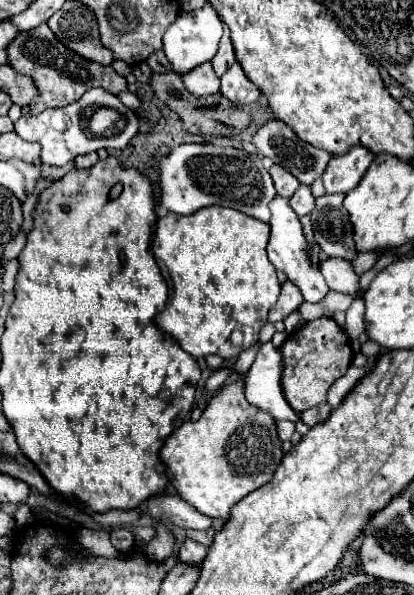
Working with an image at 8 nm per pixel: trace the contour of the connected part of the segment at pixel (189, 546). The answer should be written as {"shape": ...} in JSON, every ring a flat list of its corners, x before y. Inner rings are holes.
{"shape":[[186,539,178,551,178,559,186,565,192,565,192,567,200,567,204,557,206,557,206,547,192,541,192,539]]}

